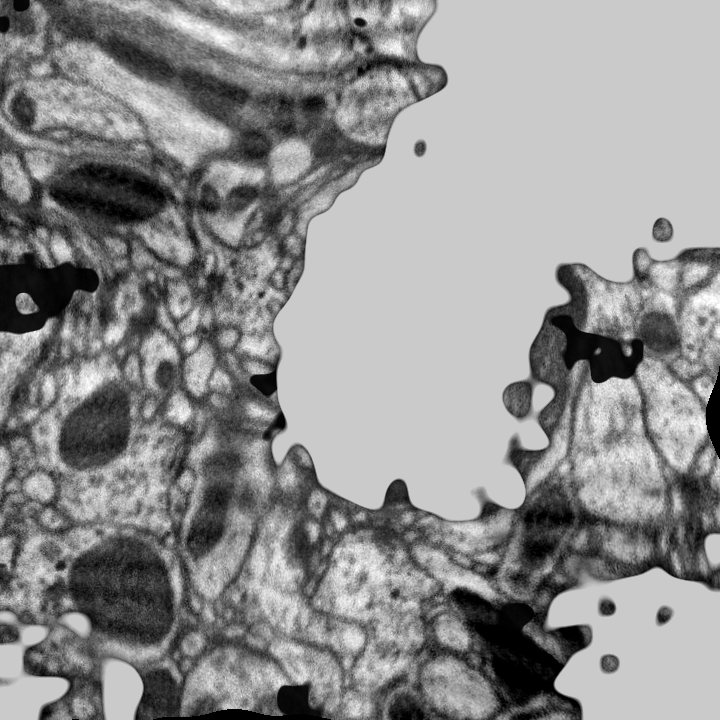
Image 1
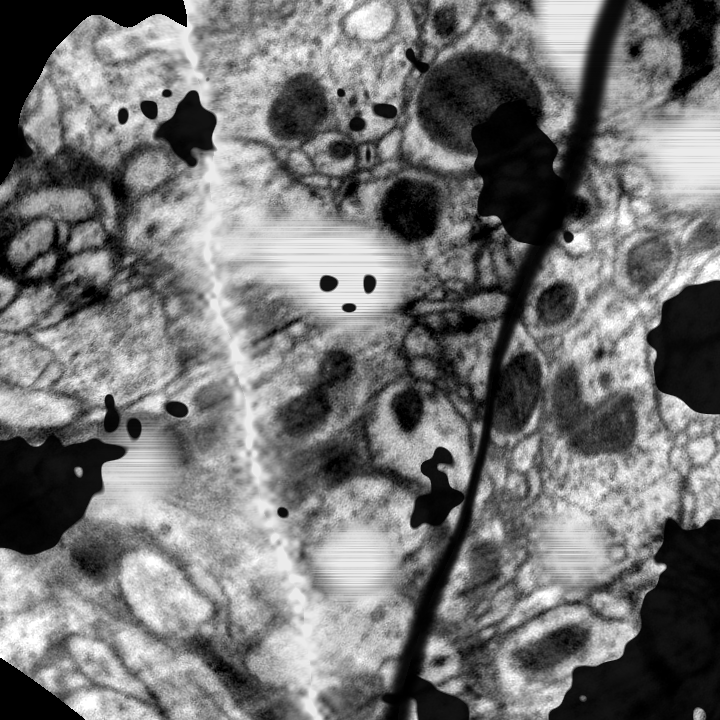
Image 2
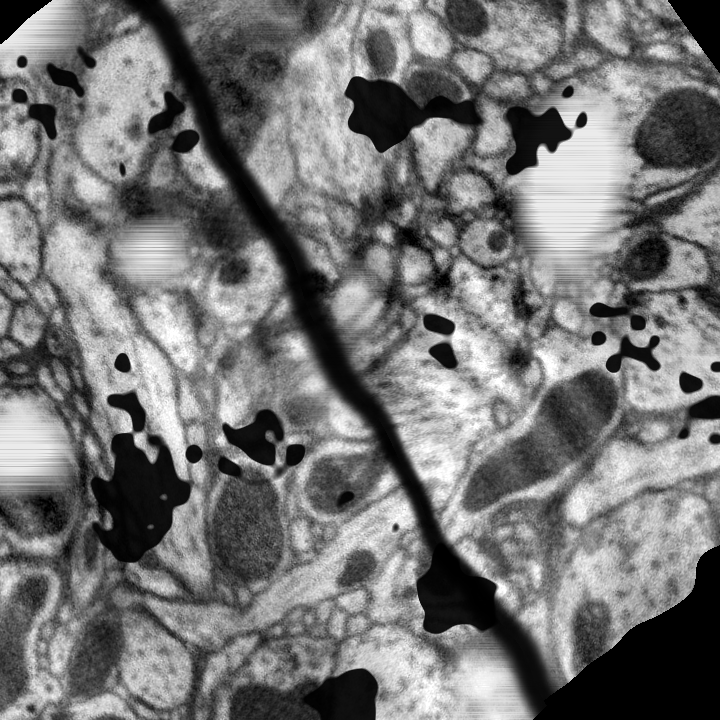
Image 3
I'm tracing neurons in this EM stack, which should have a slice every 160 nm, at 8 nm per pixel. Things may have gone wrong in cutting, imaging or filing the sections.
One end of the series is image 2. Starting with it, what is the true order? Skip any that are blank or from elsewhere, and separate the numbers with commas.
2, 1, 3

